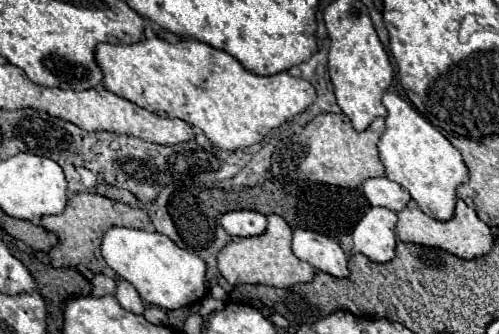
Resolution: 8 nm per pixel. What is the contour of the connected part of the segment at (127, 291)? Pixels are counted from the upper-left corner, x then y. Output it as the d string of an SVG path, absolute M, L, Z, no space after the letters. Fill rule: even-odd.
M120 281L118 283L116 299L126 311L132 311L132 313L142 313L144 311L144 301L140 299L138 291L128 281Z

